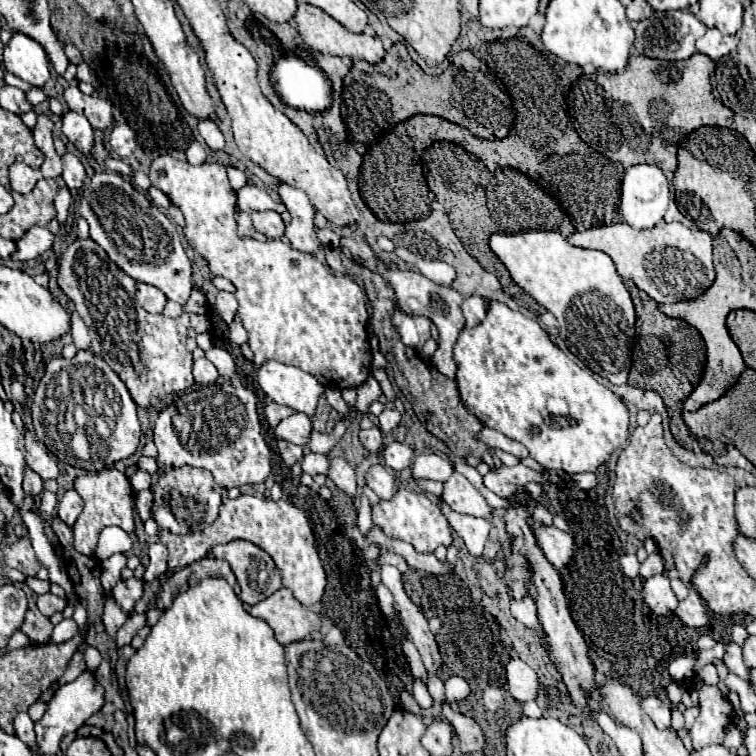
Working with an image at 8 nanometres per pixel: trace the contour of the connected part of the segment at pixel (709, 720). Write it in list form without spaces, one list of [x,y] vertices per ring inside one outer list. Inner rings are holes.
[[[703,686],[699,690],[699,716],[691,728],[693,748],[721,744],[725,728],[733,724],[733,706],[717,686]]]

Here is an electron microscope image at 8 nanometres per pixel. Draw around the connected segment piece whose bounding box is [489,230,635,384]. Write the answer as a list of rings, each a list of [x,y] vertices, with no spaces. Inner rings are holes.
[[[547,230],[493,234],[489,244],[511,278],[557,318],[559,336],[569,352],[611,384],[627,384],[631,368],[629,336],[635,336],[635,308],[613,260],[605,252],[571,246],[561,232]]]

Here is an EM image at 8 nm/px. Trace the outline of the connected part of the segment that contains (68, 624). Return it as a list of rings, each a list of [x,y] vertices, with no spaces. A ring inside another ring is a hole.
[[[63,618],[51,632],[51,638],[49,638],[49,644],[61,644],[61,642],[67,642],[71,640],[75,634],[79,632],[77,624],[73,618]]]

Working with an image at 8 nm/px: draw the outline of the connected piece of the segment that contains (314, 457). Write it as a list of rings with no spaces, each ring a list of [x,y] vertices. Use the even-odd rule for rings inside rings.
[[[307,452],[305,458],[303,458],[303,462],[301,462],[301,468],[303,468],[303,472],[307,472],[307,474],[311,474],[311,476],[327,474],[329,462],[327,462],[327,456],[325,456],[325,454]]]

